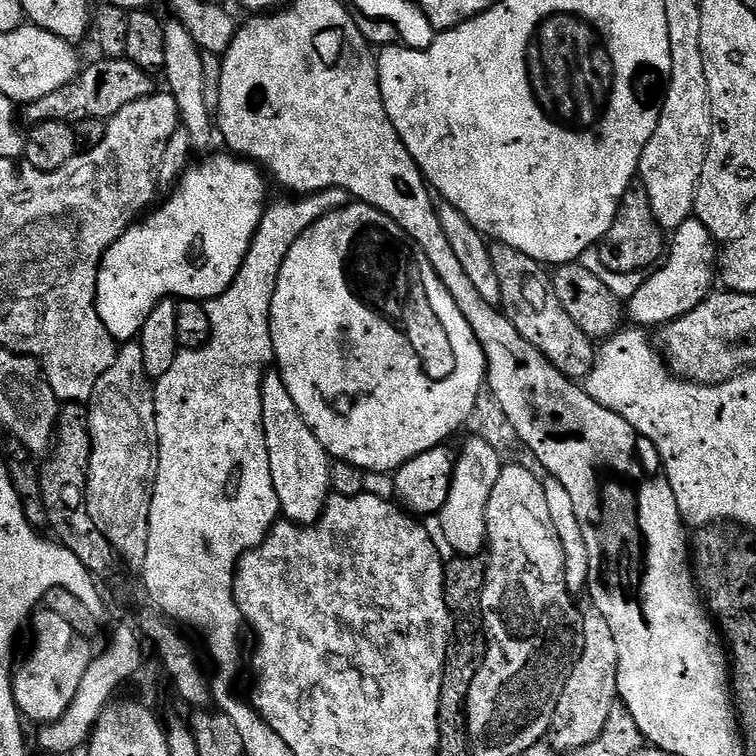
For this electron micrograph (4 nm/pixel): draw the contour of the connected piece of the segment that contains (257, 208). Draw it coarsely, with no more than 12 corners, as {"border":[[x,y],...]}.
{"border":[[235,154],[193,163],[98,270],[98,318],[234,282],[269,203]]}

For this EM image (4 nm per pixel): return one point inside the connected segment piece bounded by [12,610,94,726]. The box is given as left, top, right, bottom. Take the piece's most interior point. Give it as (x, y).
(43, 687)

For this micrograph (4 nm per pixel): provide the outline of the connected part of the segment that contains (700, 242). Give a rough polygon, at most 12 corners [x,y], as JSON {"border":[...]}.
{"border":[[700,220],[675,228],[666,259],[626,300],[659,329],[690,314],[718,280],[718,241]]}

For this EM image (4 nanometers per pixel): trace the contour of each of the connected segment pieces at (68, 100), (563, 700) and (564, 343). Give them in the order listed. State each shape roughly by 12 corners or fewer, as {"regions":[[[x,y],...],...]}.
{"regions":[[[97,59],[22,112],[47,120],[112,119],[157,91],[134,62]],[[591,599],[550,741],[594,742],[618,703],[618,646]],[[491,245],[499,307],[569,380],[598,348],[562,310],[545,265]]]}

